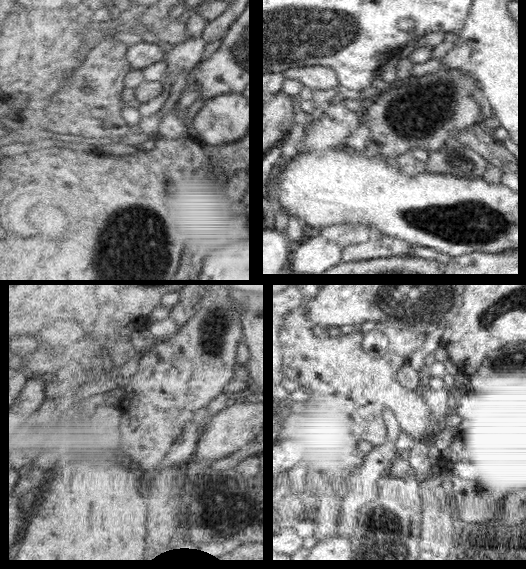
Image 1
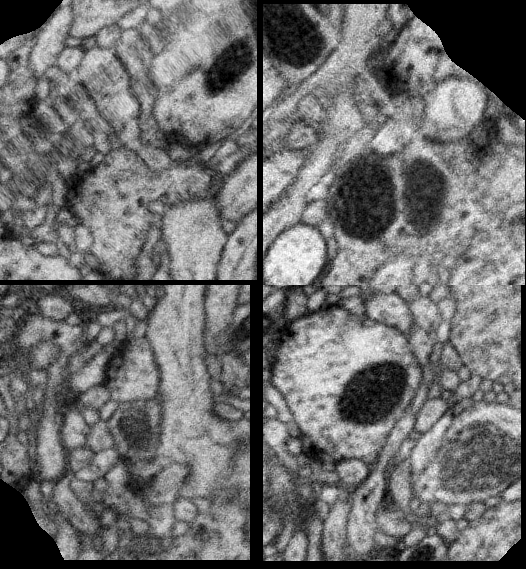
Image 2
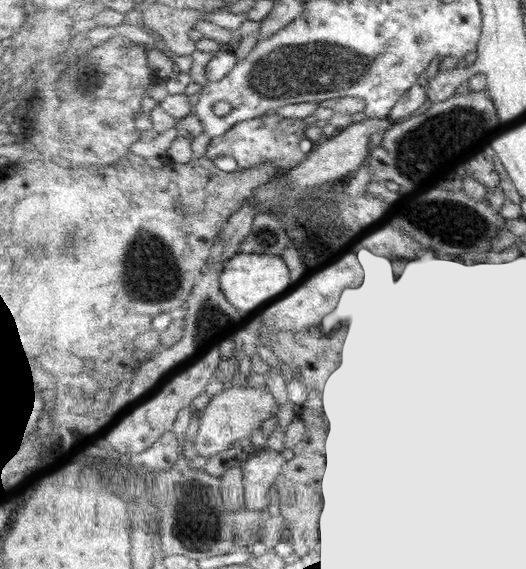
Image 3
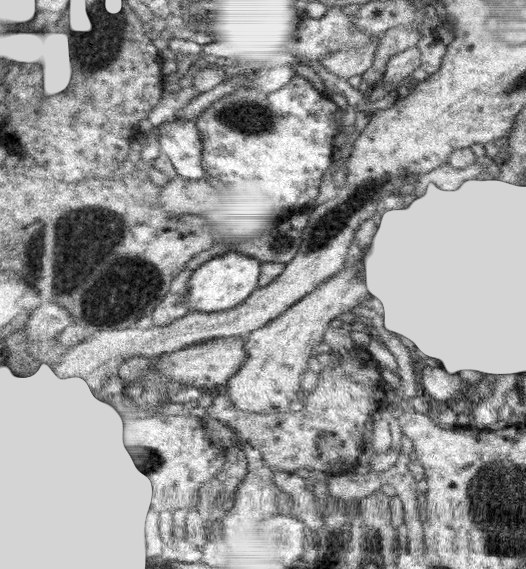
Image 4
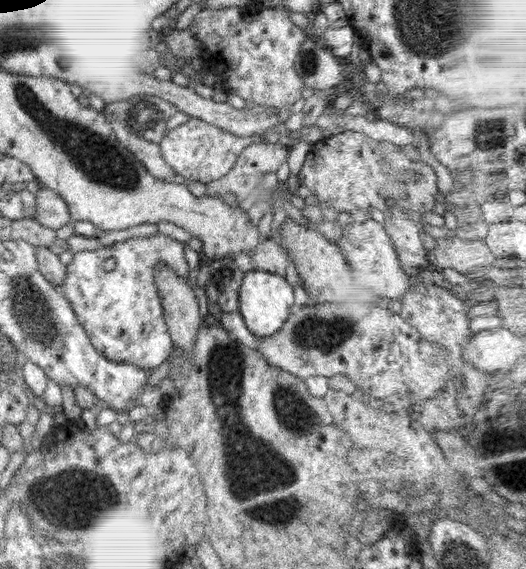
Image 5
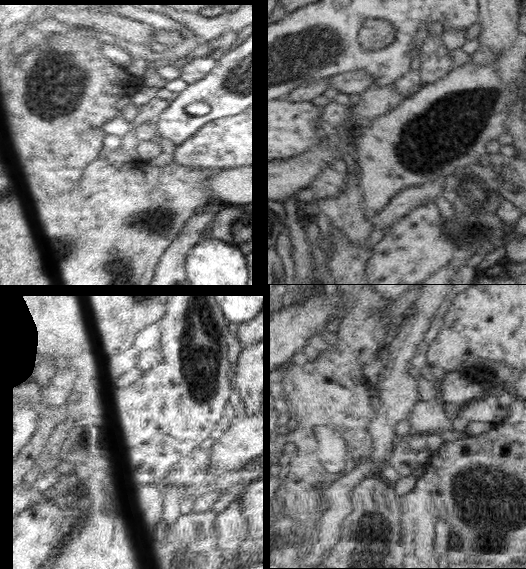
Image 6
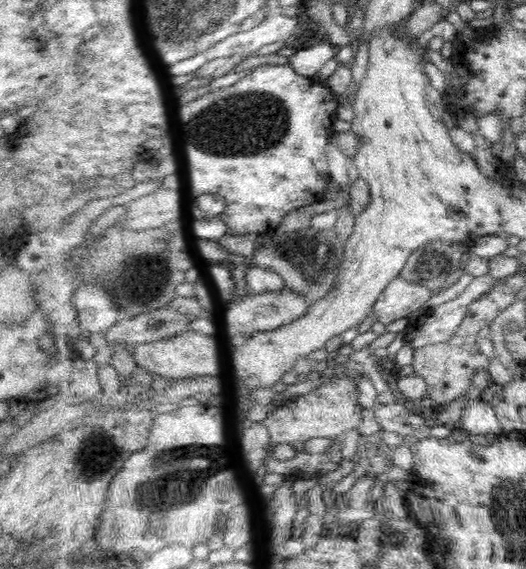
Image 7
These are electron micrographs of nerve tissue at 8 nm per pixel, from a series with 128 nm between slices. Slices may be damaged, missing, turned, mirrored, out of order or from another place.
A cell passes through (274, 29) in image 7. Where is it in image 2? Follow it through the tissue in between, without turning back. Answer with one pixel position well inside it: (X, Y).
(421, 455)

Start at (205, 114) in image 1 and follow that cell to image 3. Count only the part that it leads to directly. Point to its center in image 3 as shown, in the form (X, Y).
(267, 139)

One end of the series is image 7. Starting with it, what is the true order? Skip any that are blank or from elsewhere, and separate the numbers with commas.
7, 2, 4, 5, 6, 3, 1

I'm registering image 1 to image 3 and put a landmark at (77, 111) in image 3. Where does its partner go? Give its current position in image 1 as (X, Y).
(65, 109)

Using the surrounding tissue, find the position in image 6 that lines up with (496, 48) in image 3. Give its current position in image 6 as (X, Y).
(491, 34)

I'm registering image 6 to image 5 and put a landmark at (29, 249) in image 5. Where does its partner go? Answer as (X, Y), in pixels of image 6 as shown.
(346, 61)

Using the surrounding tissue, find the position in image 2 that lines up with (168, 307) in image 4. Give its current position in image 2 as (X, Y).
(315, 217)

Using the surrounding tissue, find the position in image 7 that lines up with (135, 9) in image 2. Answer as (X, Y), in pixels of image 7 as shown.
(213, 555)

